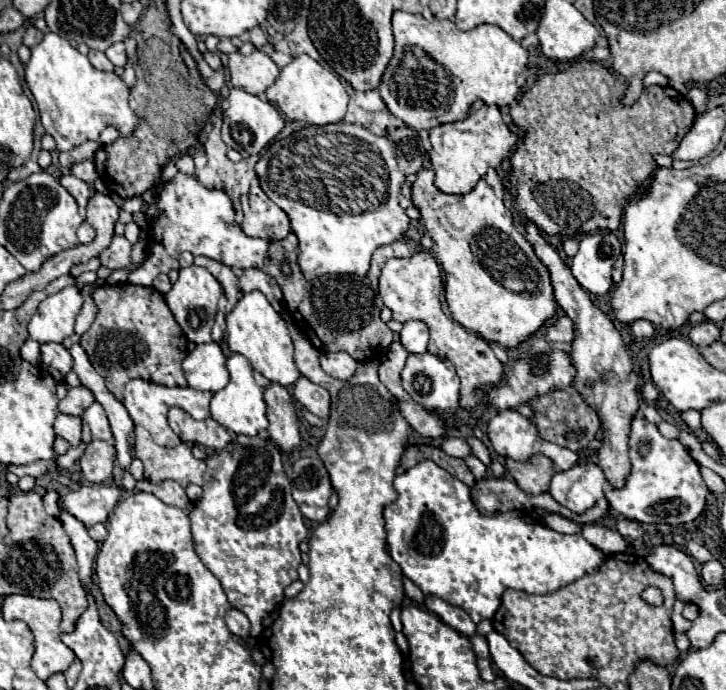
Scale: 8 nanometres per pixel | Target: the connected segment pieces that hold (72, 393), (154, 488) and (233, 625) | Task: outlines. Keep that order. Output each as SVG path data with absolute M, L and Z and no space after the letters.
M80 386L80 388L70 388L68 394L58 402L58 410L62 414L70 414L70 416L82 416L84 410L94 402L92 392L88 392L88 388Z
M143 479L136 483L135 489L137 491L152 492L162 502L178 506L178 508L184 508L184 510L190 506L190 500L188 500L184 488L178 482L172 482L172 480L164 480L162 484L152 484Z
M234 606L228 608L228 612L226 612L226 624L228 624L228 628L230 628L232 634L236 634L240 638L248 638L250 642L254 642L254 638L250 638L250 634L248 634L250 622L248 622L246 614L240 612L238 608L234 608Z

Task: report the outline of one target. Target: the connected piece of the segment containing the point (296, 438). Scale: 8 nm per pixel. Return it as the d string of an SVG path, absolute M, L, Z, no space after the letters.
M272 384L264 390L264 400L268 404L268 434L270 440L284 452L292 454L296 446L300 446L300 430L298 430L298 416L294 408L294 400L288 390L280 384Z

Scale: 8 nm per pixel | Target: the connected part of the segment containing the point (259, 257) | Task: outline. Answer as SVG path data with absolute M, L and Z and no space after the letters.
M176 174L172 182L166 182L158 194L158 208L162 214L152 224L150 232L150 254L142 268L128 276L130 284L152 286L152 280L160 272L170 272L178 268L178 256L188 250L194 256L208 256L226 266L236 268L262 268L266 260L268 242L260 238L250 238L234 220L234 208L230 198L222 190L208 190L198 184L194 176Z

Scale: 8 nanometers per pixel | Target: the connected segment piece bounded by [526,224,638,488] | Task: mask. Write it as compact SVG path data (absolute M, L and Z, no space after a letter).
M526 224L526 240L534 246L538 258L548 266L550 276L552 276L556 302L574 322L576 338L572 342L570 356L572 356L572 362L576 364L576 378L572 384L584 396L584 400L588 400L588 404L592 404L592 408L596 408L600 412L600 420L604 426L604 438L602 438L602 446L598 450L598 466L602 468L602 472L612 488L622 488L626 484L628 474L630 474L628 424L638 410L638 392L636 392L638 378L632 372L630 356L626 352L622 336L616 330L610 314L602 312L590 300L588 292L578 284L578 280L572 276L570 268L564 264L564 260L558 256L558 252L540 236L540 232L534 224Z

